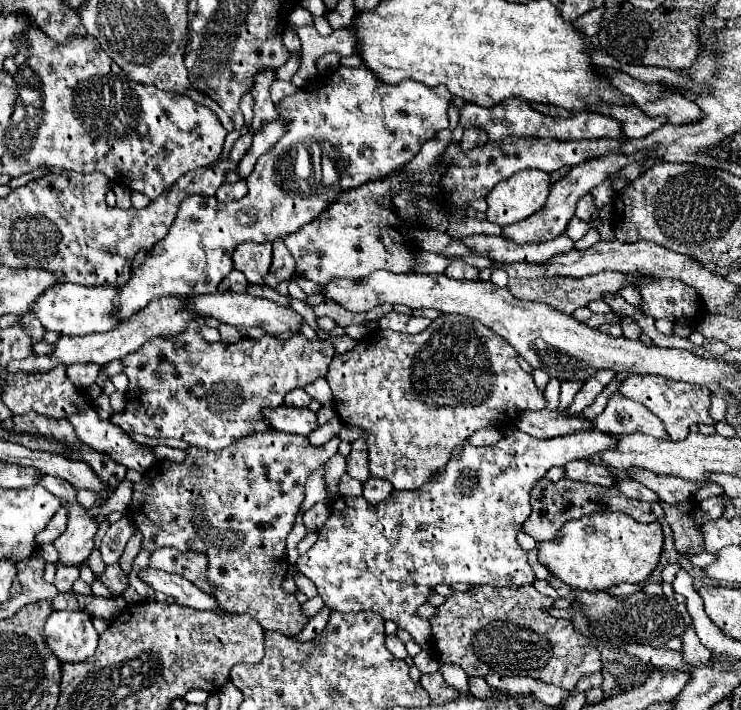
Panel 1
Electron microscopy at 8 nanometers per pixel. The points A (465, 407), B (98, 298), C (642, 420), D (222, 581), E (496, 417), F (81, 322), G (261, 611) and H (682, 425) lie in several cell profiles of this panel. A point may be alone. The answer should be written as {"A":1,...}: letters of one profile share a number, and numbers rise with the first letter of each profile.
{"A":1,"B":2,"C":3,"D":4,"E":1,"F":2,"G":4,"H":5}

